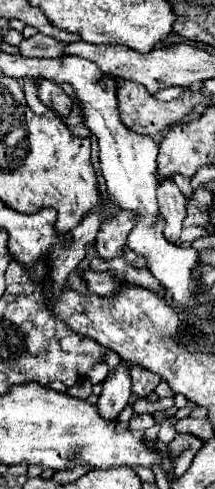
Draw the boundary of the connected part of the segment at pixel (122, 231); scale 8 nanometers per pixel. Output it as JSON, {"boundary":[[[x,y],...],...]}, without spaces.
{"boundary":[[[118,212],[114,218],[106,220],[100,226],[100,232],[96,234],[96,252],[102,258],[114,258],[122,254],[122,248],[126,246],[126,236],[132,230],[132,212]]]}

